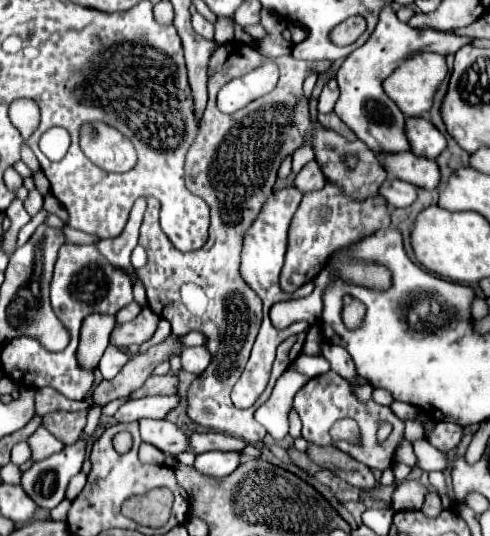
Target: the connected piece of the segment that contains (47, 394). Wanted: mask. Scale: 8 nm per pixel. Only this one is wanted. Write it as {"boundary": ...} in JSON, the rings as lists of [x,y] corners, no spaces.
{"boundary":[[[40,388],[36,392],[36,414],[44,416],[48,412],[56,412],[56,410],[84,410],[88,406],[88,402],[84,400],[70,400],[64,394],[60,394],[54,388]]]}

